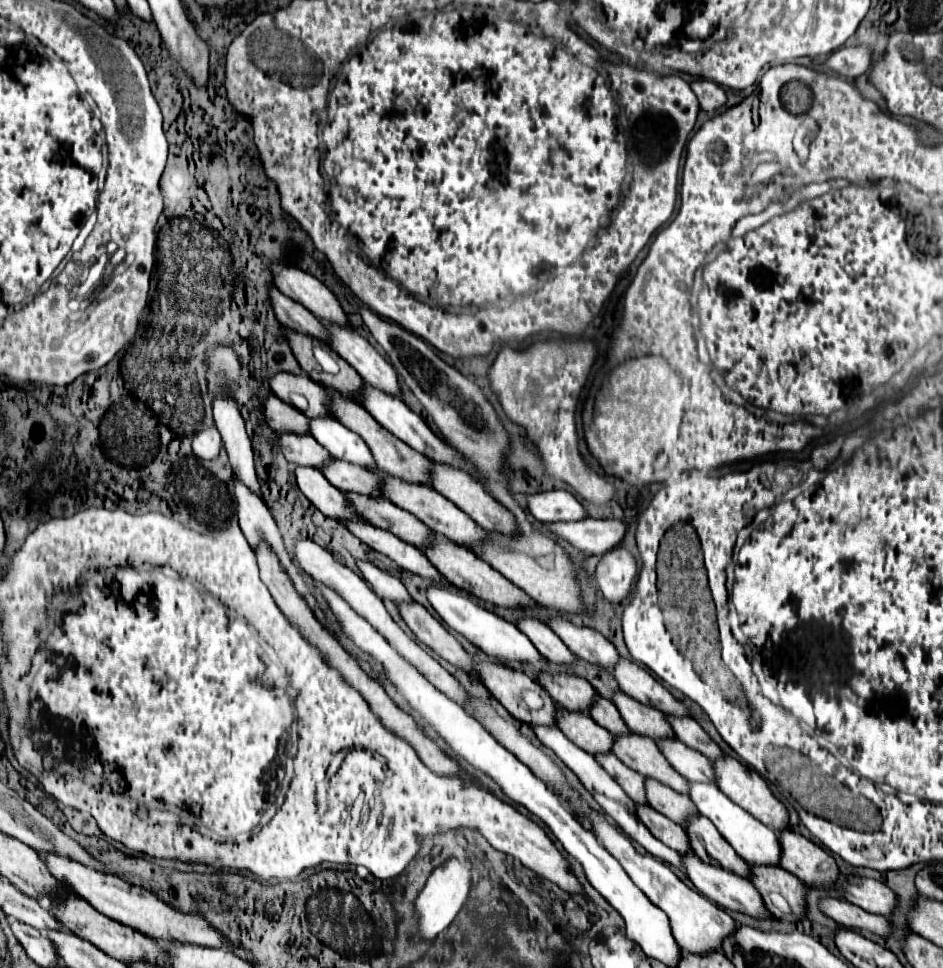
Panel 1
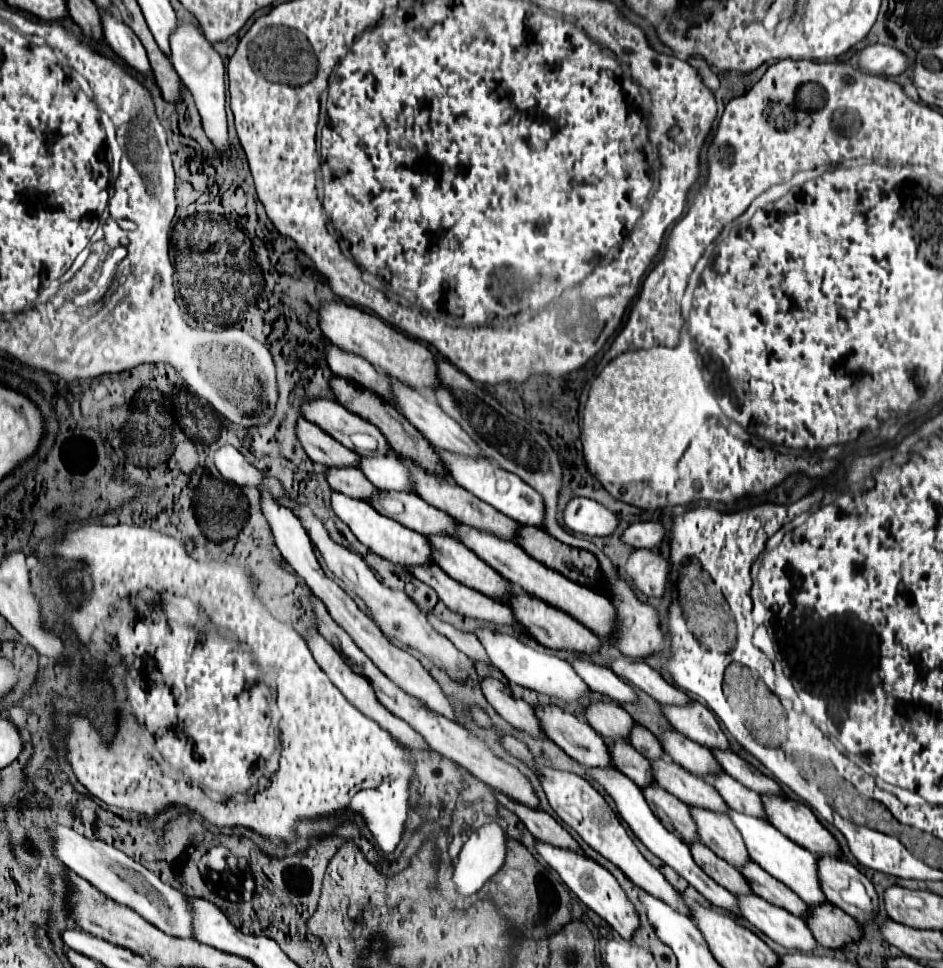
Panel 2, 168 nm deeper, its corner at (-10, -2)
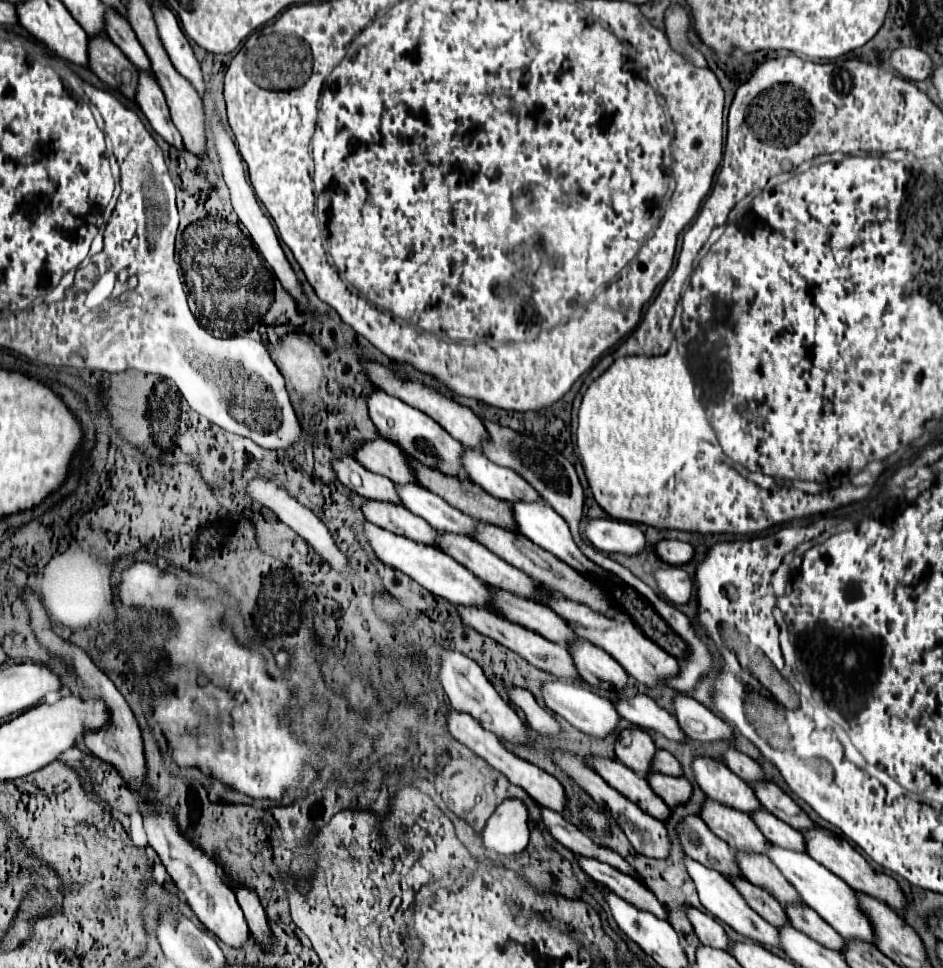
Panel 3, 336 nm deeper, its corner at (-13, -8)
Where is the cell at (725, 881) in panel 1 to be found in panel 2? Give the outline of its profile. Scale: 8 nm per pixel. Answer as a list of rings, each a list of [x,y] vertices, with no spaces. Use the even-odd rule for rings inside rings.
[[[737,896],[743,918],[749,920],[759,932],[769,936],[773,942],[781,944],[791,952],[813,952],[817,948],[817,940],[813,938],[809,926],[789,914],[783,908],[777,908],[765,902],[761,896]]]

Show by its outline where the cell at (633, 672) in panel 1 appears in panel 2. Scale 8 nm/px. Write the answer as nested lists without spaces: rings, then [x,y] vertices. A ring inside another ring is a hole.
[[[693,702],[689,706],[665,706],[667,720],[685,734],[687,738],[711,748],[711,750],[729,750],[729,740],[723,734],[719,722],[713,712],[705,708],[701,702]]]

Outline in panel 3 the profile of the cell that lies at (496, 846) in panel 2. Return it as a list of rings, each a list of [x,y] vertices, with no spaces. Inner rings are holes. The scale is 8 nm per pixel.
[[[512,798],[504,800],[488,818],[482,830],[482,846],[500,856],[520,854],[528,844],[528,812],[526,806]]]

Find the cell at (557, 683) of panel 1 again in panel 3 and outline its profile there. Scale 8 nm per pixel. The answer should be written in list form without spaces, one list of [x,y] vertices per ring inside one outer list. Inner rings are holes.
[[[632,726],[618,734],[614,742],[614,752],[622,764],[626,764],[636,774],[646,776],[650,772],[650,762],[656,752],[656,746],[646,730]]]

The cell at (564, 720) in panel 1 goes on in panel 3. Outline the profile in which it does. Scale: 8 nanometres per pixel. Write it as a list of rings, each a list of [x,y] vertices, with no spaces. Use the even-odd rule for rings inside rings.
[[[648,772],[646,776],[650,788],[668,804],[668,806],[676,806],[682,804],[690,798],[692,794],[692,786],[686,778],[682,776],[666,776],[666,774],[658,774],[658,772]]]

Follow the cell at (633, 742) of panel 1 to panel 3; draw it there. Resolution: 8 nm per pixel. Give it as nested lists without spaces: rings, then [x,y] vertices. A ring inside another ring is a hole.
[[[706,798],[700,808],[700,818],[718,838],[726,840],[730,848],[750,848],[750,852],[764,852],[766,838],[748,814]]]

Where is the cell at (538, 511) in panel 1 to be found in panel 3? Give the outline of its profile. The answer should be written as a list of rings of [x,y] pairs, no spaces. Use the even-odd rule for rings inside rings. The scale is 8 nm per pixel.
[[[590,518],[584,528],[584,538],[600,552],[640,554],[646,546],[646,538],[636,524],[616,518]]]

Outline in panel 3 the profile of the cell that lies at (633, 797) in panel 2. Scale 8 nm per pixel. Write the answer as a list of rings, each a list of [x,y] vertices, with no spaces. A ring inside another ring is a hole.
[[[684,858],[684,866],[686,866],[686,872],[688,876],[694,880],[696,884],[696,892],[700,896],[700,902],[702,906],[718,920],[726,922],[728,926],[732,926],[738,934],[754,940],[754,942],[760,942],[762,946],[780,946],[778,944],[778,932],[772,924],[768,924],[762,916],[758,916],[754,910],[750,910],[750,906],[742,900],[742,896],[738,894],[738,890],[716,870],[708,870],[706,866],[698,864],[696,860],[690,860],[690,858]]]

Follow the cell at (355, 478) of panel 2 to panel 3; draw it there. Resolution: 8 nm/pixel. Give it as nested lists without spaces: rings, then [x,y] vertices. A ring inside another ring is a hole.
[[[364,500],[362,512],[364,512],[366,520],[376,522],[382,528],[388,528],[400,536],[434,546],[434,542],[432,542],[434,528],[430,528],[430,524],[426,524],[422,518],[414,516],[404,506],[398,506],[392,502],[382,502],[382,500]]]

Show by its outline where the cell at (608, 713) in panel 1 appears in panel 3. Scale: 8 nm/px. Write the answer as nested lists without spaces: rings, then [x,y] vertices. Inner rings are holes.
[[[658,750],[654,754],[652,770],[654,772],[662,772],[662,774],[670,774],[670,776],[682,776],[682,768],[680,768],[678,760],[670,752],[666,752],[666,750]]]

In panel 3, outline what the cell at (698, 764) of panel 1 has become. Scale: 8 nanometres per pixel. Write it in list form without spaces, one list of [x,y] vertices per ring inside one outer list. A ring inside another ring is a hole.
[[[758,808],[758,810],[750,812],[750,818],[756,822],[760,832],[772,844],[778,844],[782,848],[794,848],[798,852],[804,850],[802,848],[802,834],[798,830],[794,830],[792,826],[788,826],[786,822],[782,822],[780,818],[776,818],[774,814],[770,814],[766,808]]]

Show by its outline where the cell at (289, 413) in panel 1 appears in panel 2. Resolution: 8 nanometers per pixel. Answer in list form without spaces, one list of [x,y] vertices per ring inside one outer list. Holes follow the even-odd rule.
[[[301,418],[297,424],[297,430],[307,456],[315,464],[321,464],[325,468],[359,468],[357,454],[341,446],[335,438],[331,438],[313,422],[307,422],[305,418]]]

